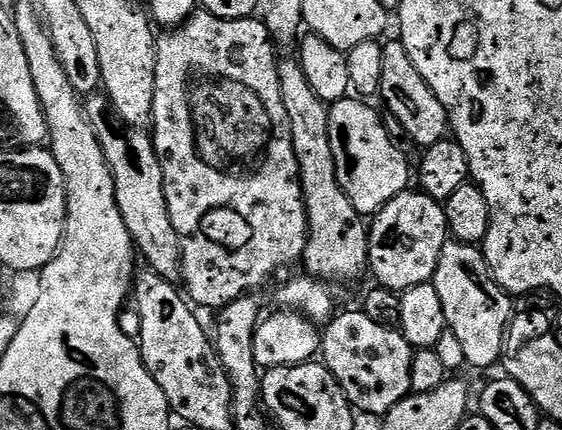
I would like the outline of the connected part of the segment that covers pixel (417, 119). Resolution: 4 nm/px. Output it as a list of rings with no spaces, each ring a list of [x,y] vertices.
[[[385,41],[383,48],[382,84],[379,97],[384,98],[389,112],[396,117],[397,124],[420,145],[420,148],[427,148],[445,141],[450,130],[448,113],[446,108],[442,108],[438,96],[434,96],[430,84],[426,84],[426,80],[422,80],[422,72],[418,72],[418,68],[414,68],[414,60],[410,60],[406,48],[400,41]]]

